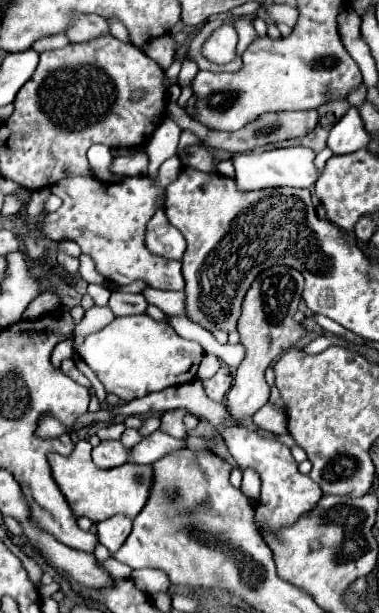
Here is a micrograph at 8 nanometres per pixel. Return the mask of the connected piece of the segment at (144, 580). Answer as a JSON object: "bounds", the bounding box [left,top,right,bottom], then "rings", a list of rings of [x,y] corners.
{"bounds":[131,569,171,595],"rings":[[[137,569],[131,573],[131,581],[145,593],[145,595],[155,595],[155,593],[169,593],[171,591],[171,581],[163,571],[155,569]]]}

